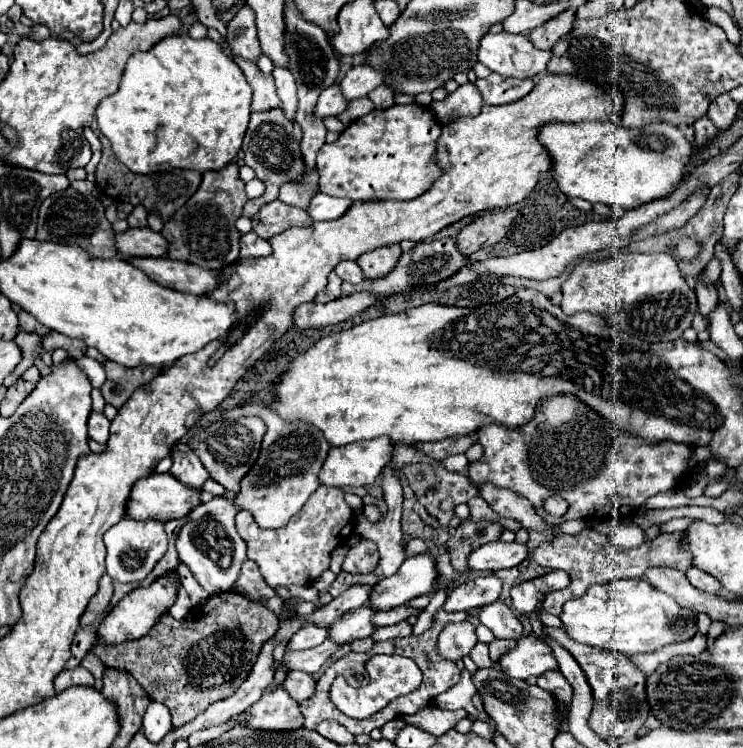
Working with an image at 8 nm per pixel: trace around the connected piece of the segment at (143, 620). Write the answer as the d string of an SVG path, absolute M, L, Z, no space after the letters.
M167 572L165 576L159 576L157 580L153 580L149 586L139 586L135 590L131 590L103 620L103 624L99 626L97 634L99 634L99 642L109 642L109 644L117 644L123 640L137 640L145 634L149 634L149 630L157 624L157 620L169 612L169 608L173 606L177 592L181 588L181 578L179 574Z

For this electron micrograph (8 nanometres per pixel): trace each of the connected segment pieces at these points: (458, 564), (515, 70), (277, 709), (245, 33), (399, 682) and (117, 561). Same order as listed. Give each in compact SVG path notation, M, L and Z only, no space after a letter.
M465 520L459 528L455 528L451 532L451 538L447 542L449 546L449 552L451 552L451 562L455 566L457 572L465 574L469 572L469 554L473 550L477 550L481 544L487 544L487 542L493 542L499 538L501 534L501 526L493 526L489 522L471 522L471 520Z
M485 34L479 42L479 62L501 76L527 78L545 72L551 50L537 50L525 34Z
M277 684L273 690L267 690L253 706L245 712L233 716L239 726L251 730L297 730L303 726L303 714L299 710L299 702Z
M243 6L233 20L227 24L227 44L239 58L257 64L261 56L259 40L257 40L257 26L255 26L255 14L249 10L249 6Z
M373 656L371 660L365 662L365 672L367 672L367 678L355 680L353 676L349 676L351 682L347 680L345 674L339 674L333 680L331 690L329 690L329 696L331 696L333 704L343 714L347 714L351 718L367 718L373 712L379 712L391 700L395 700L395 696L409 694L423 680L423 674L421 674L419 666L411 658L405 658L405 656Z
M123 516L115 526L103 534L107 546L107 574L119 582L141 582L155 566L155 562L167 552L169 538L165 534L163 522L159 520L133 520Z

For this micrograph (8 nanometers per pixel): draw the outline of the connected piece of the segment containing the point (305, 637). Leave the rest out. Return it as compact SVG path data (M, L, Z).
M305 626L301 628L287 644L287 650L307 650L321 644L327 638L327 630L319 626Z

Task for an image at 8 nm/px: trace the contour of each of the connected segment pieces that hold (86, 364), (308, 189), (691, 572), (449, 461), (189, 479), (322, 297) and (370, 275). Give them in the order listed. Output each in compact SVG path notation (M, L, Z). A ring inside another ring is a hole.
M83 356L83 358L75 360L75 364L85 372L85 376L89 378L93 388L99 388L105 382L105 370L103 370L103 366L97 360L93 360L89 356Z
M317 170L305 175L298 184L285 183L281 186L278 199L288 205L307 210L311 197L316 193L319 181Z
M691 566L687 570L687 578L697 590L703 590L703 592L709 592L709 594L719 594L721 592L721 584L717 582L717 578L713 578L711 574L707 574L707 572L703 572L695 566Z
M457 454L457 456L449 456L443 460L445 466L449 466L449 470L457 470L457 472L465 472L465 468L469 466L469 460L465 458L465 454Z
M183 442L175 444L171 458L173 458L173 466L169 472L175 478L179 478L183 484L187 484L191 488L201 488L203 482L209 478L205 466L201 464L201 460L193 454L193 450L187 444L183 444Z
M331 272L329 274L329 284L327 284L327 288L321 292L321 294L317 294L317 302L329 302L329 300L335 300L335 298L339 298L341 296L341 278L337 278L337 274L335 272Z
M393 244L393 246L385 246L385 248L377 248L373 252L367 252L363 254L357 264L361 266L363 274L367 280L377 280L377 278L383 278L387 276L395 264L399 262L401 258L401 246L399 244Z

